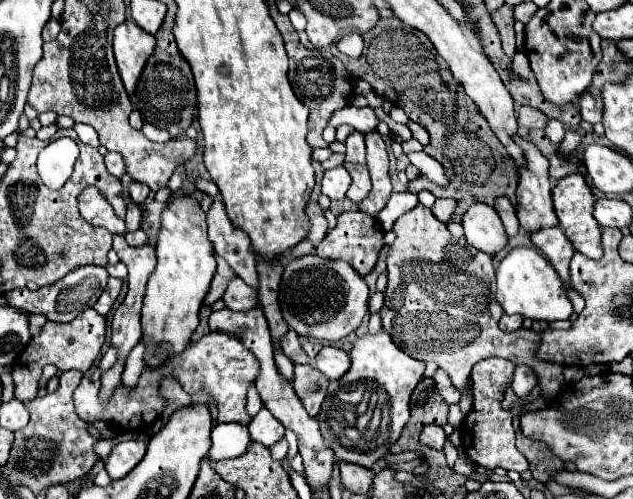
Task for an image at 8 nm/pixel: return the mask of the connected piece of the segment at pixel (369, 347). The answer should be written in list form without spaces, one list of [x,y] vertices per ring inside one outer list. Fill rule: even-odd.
[[[385,331],[363,335],[351,351],[351,369],[337,381],[331,381],[327,397],[319,411],[319,427],[325,445],[333,449],[335,459],[373,467],[401,435],[409,421],[409,399],[421,381],[425,363],[403,353]]]

